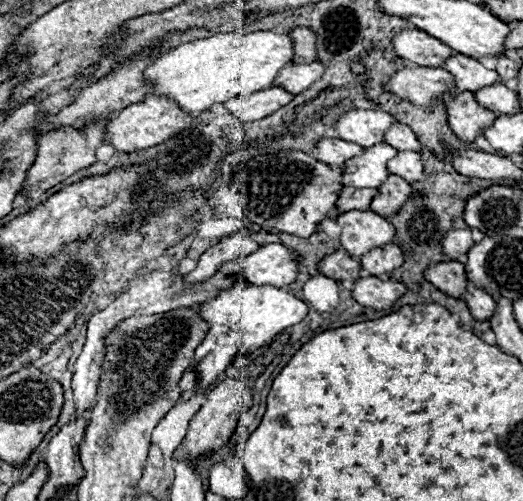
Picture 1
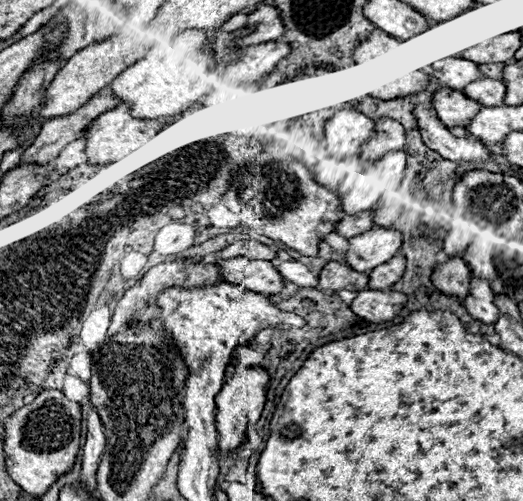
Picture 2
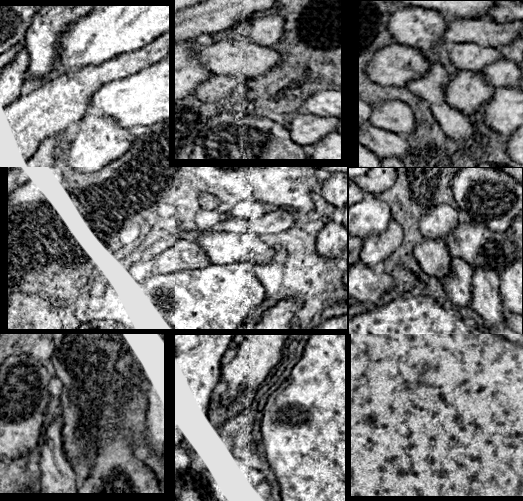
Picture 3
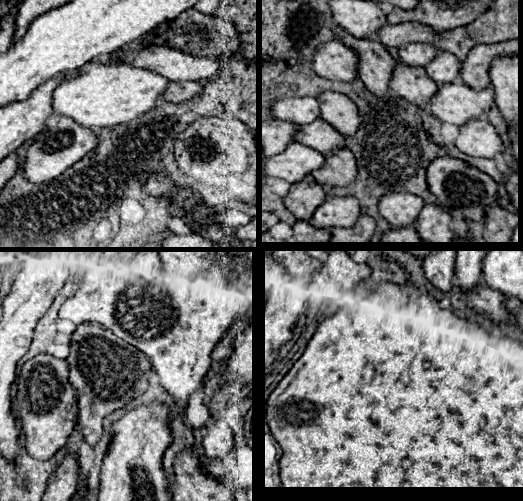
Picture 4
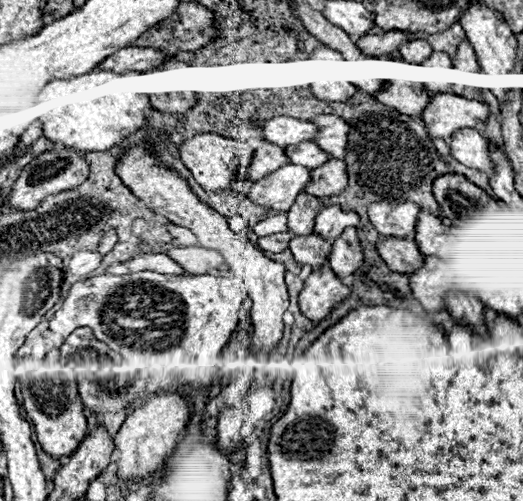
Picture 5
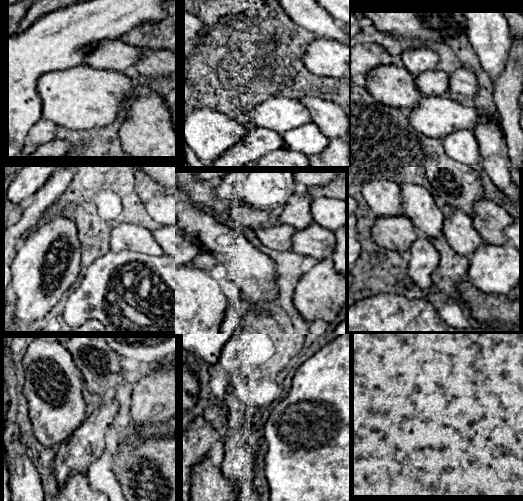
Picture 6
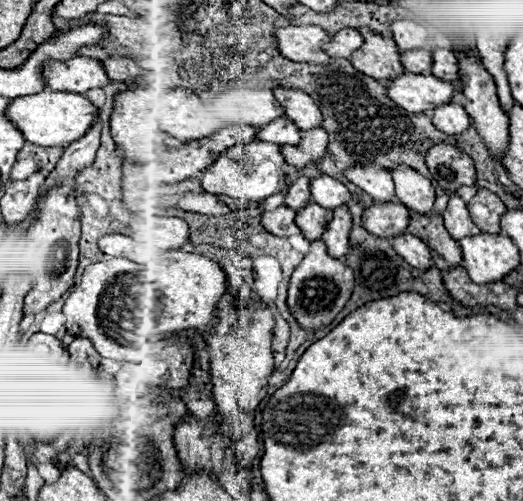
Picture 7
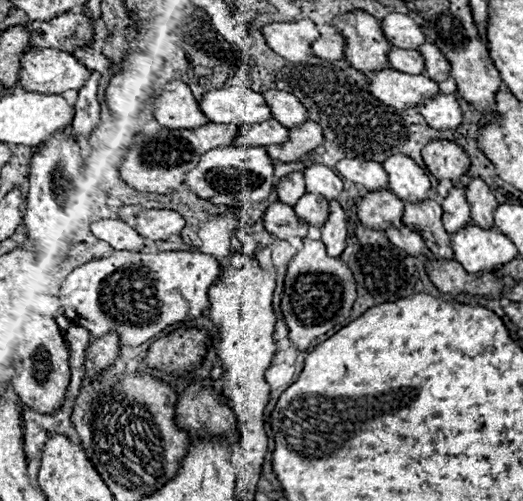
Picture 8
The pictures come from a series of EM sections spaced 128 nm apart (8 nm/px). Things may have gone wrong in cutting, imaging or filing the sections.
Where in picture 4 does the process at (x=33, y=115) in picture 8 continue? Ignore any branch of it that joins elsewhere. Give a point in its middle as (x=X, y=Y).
(x=101, y=96)

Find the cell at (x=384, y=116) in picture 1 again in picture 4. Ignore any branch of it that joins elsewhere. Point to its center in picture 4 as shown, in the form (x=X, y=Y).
(x=300, y=110)

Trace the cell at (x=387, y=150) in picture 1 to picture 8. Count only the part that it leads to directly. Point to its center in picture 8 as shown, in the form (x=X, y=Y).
(x=240, y=176)

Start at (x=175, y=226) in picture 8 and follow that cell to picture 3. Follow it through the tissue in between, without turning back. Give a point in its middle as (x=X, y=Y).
(x=224, y=248)

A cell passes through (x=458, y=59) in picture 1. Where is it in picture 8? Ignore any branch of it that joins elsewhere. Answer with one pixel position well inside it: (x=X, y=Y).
(x=403, y=32)

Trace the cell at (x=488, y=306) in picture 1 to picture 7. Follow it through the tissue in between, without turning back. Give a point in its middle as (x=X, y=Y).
(x=415, y=251)

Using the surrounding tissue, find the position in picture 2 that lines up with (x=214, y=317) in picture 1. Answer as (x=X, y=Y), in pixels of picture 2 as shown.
(x=211, y=322)

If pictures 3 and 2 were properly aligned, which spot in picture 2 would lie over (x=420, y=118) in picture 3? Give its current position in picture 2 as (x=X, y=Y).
(x=397, y=131)

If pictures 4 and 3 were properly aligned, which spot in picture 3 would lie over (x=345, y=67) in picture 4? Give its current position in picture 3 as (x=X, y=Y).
(x=382, y=69)

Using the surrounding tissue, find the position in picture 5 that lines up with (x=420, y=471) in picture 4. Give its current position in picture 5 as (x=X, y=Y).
(x=418, y=500)

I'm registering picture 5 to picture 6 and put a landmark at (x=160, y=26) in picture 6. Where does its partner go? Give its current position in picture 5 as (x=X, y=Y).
(x=145, y=29)

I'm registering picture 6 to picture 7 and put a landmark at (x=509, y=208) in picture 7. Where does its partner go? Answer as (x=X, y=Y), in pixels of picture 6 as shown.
(x=504, y=212)

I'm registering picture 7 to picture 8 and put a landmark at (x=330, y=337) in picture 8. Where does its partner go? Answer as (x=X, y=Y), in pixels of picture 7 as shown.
(x=327, y=336)

